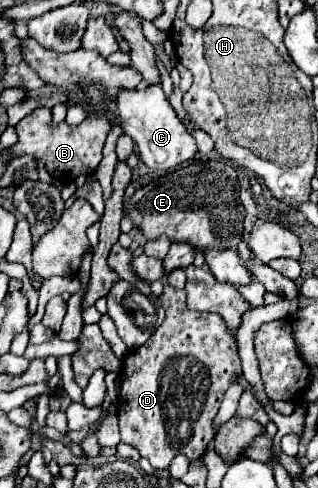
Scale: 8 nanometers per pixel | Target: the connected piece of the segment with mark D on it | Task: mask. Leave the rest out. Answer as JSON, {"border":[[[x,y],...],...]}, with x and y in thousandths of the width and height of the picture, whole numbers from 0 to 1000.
{"border":[[[516,584],[516,596],[497,613],[522,637],[522,654],[447,711],[409,719],[390,732],[377,760],[371,842],[384,908],[428,916],[440,936],[459,936],[484,961],[509,965],[528,961],[547,932],[572,928],[610,945],[660,912],[673,900],[667,859],[692,838],[704,805],[723,797],[723,789],[748,785],[761,768],[761,744],[742,723],[742,699],[723,691],[723,678],[686,641],[604,637],[585,621],[585,600],[535,584]]]}

